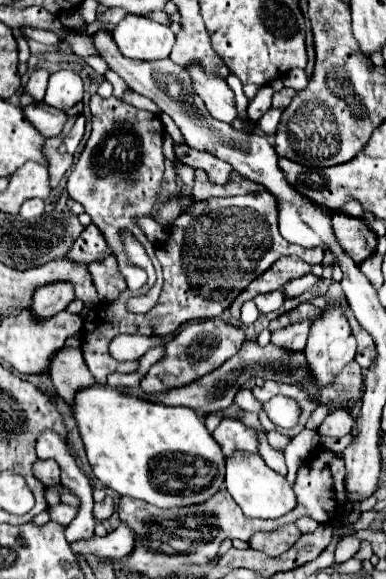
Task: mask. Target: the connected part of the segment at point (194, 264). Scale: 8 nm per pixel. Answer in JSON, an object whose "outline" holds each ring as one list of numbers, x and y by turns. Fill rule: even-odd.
{"outline":[[262,190,262,192,254,192,254,194,246,194,246,196,232,196,232,198,210,198,204,202,194,202,186,212,182,212,174,224,170,226,170,240,164,242,162,246,158,246,156,256,162,264,164,270,164,288,162,294,156,302,156,306,146,312,146,314,134,314,128,312,126,302,130,298,130,294,120,296,116,302,112,302,110,306,102,308,102,304,94,306,88,314,88,318,84,320,82,326,82,352,84,352,84,360,86,366,90,368,92,376,96,378,98,384,106,382,106,376,110,372,134,372,136,370,136,362,118,362,108,354,108,342,120,332,120,334,146,334,146,336,164,336,170,332,176,332,184,322,190,320,200,320,200,318,216,318,220,316,230,302,254,280,258,278,264,270,268,270,278,258,282,256,298,256,308,264,316,264,322,262,322,250,320,248,302,248,302,246,294,246,286,240,282,240,280,232,278,232,278,214,276,214,276,200,272,198,270,192]]}

